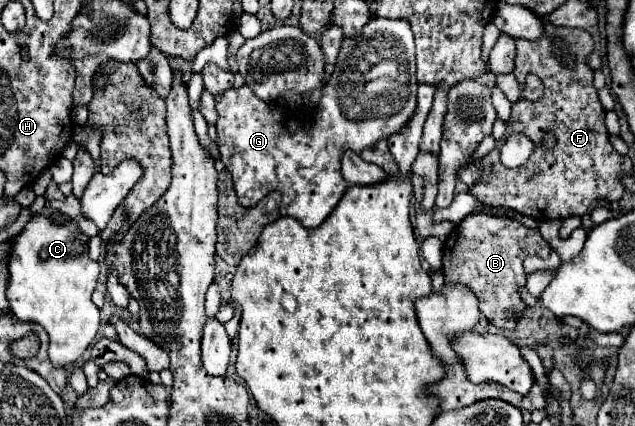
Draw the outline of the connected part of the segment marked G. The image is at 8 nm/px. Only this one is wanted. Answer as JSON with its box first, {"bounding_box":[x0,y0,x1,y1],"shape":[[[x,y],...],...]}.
{"bounding_box":[216,18,418,228],"shape":[[[372,18],[362,28],[362,34],[358,34],[358,38],[344,40],[334,72],[328,84],[322,88],[320,104],[314,108],[312,118],[306,118],[306,122],[302,122],[300,128],[290,130],[290,122],[280,124],[276,116],[276,106],[256,98],[248,86],[230,88],[222,92],[222,96],[216,100],[218,150],[220,160],[232,172],[238,202],[248,208],[262,200],[268,194],[268,190],[280,190],[280,212],[284,216],[298,218],[306,228],[320,226],[324,218],[330,214],[330,210],[334,210],[344,190],[348,188],[348,182],[340,174],[342,150],[350,148],[354,152],[362,152],[374,146],[378,140],[386,140],[402,132],[402,128],[408,126],[416,112],[416,90],[418,80],[414,58],[414,34],[410,30],[410,24],[406,24],[404,20]]]}

